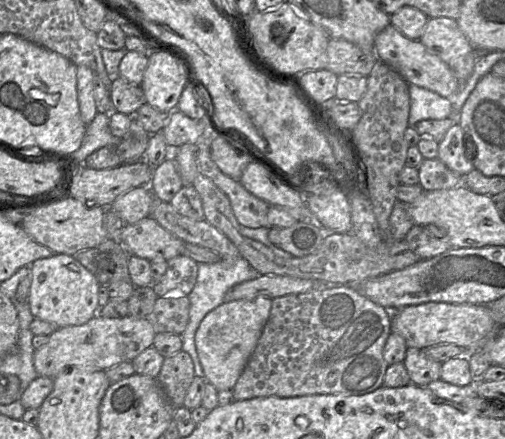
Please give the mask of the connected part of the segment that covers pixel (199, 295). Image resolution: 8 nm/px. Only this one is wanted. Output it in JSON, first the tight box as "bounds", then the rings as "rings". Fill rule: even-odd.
{"bounds":[180,256,261,378],"rings":[[[242,256],[237,257],[237,259],[234,260],[224,260],[222,258],[220,261],[212,264],[198,263],[197,281],[193,290],[188,295],[190,300],[189,322],[185,331],[180,335],[183,343],[182,350],[191,356],[196,376],[204,378],[204,371],[202,369],[195,344],[195,334],[201,321],[210,311],[224,302],[225,296],[231,288],[245,281],[253,280],[260,275],[261,274]]]}

